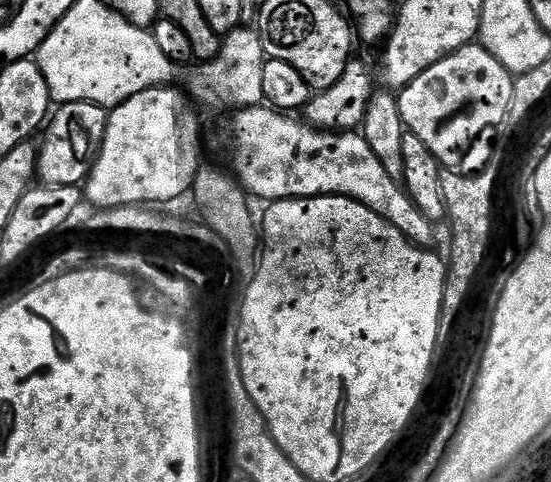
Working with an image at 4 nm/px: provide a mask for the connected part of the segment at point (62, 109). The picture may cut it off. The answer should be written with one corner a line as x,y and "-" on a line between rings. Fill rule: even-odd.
66,102
58,105
44,131
45,139
40,139
39,142
37,172
40,181
46,186
80,187
89,177
91,164
97,161
103,136
107,132
108,119
106,107
90,102

